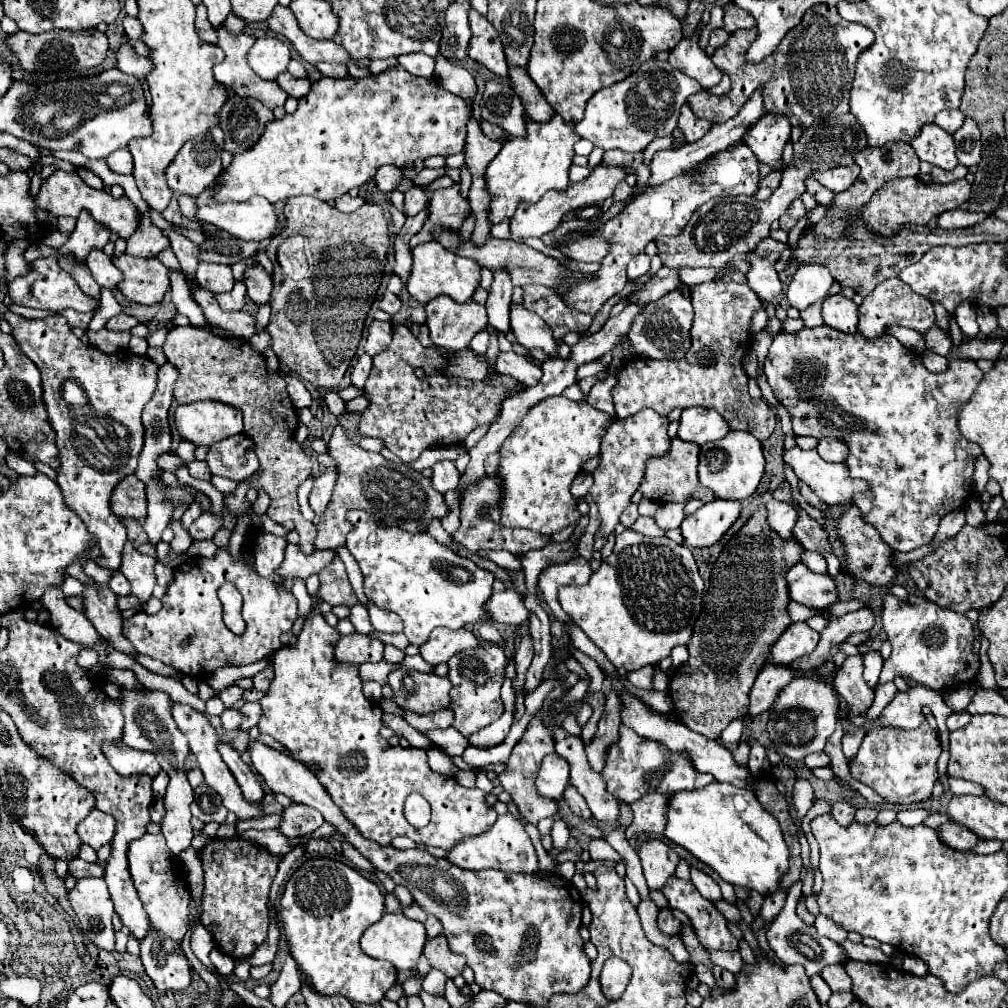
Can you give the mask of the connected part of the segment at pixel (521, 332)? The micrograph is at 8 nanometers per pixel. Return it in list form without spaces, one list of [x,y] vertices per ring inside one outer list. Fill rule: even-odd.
[[[511,304],[511,330],[525,348],[541,348],[551,358],[557,358],[557,344],[551,328],[523,304]]]

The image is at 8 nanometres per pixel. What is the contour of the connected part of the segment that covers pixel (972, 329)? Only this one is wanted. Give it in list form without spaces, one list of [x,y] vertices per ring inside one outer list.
[[[959,304],[955,308],[955,320],[957,320],[957,324],[959,324],[959,328],[961,328],[961,332],[965,336],[973,338],[973,336],[979,334],[979,326],[975,322],[975,308],[973,308],[973,304]]]

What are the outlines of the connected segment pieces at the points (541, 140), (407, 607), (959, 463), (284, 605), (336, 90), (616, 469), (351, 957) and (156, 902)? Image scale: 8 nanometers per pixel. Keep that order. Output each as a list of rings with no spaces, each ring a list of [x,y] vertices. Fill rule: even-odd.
[[[553,114],[547,124],[527,118],[525,128],[527,134],[509,138],[485,172],[487,188],[491,192],[489,222],[501,222],[505,216],[511,218],[521,200],[537,202],[547,190],[563,190],[569,186],[569,166],[575,156],[573,144],[579,140],[573,124],[567,124],[559,114]]]
[[[349,512],[349,522],[355,524],[355,528],[347,534],[347,548],[355,556],[355,560],[361,566],[361,572],[365,576],[365,596],[373,600],[379,608],[395,612],[401,616],[405,626],[405,636],[411,644],[421,646],[429,638],[431,630],[437,626],[445,626],[451,630],[463,628],[467,622],[485,622],[485,600],[493,596],[493,582],[495,576],[479,568],[469,558],[461,558],[447,550],[443,544],[439,544],[435,538],[431,538],[427,532],[421,534],[409,534],[401,528],[381,528],[369,512]]]
[[[817,326],[817,328],[803,328],[795,334],[787,334],[787,332],[779,332],[769,348],[769,354],[765,358],[765,376],[769,386],[773,388],[775,396],[779,398],[779,402],[789,410],[791,414],[791,422],[793,422],[793,432],[795,436],[813,436],[817,440],[821,438],[835,438],[835,440],[843,440],[849,446],[849,458],[847,458],[847,466],[851,470],[853,478],[863,478],[869,482],[871,490],[855,496],[855,506],[861,510],[861,516],[867,524],[871,524],[873,528],[877,528],[877,532],[881,534],[881,538],[885,540],[885,544],[889,544],[889,548],[897,550],[897,552],[911,552],[919,546],[925,546],[933,540],[939,522],[933,520],[941,520],[943,516],[951,514],[953,510],[959,510],[967,504],[967,500],[973,494],[973,470],[975,470],[975,460],[977,456],[981,456],[981,446],[963,438],[963,434],[957,430],[957,412],[961,410],[961,406],[969,400],[969,396],[975,392],[979,380],[983,378],[983,372],[977,368],[977,364],[973,360],[951,360],[949,368],[945,372],[933,374],[929,370],[925,370],[921,356],[909,348],[905,348],[895,336],[879,336],[877,340],[865,340],[865,336],[861,334],[845,334],[845,332],[837,332],[835,328],[829,326]]]
[[[251,526],[245,532],[239,560],[233,560],[229,546],[225,546],[219,548],[213,558],[193,556],[177,566],[175,578],[163,596],[163,608],[157,614],[137,612],[123,622],[125,636],[135,646],[135,650],[139,654],[161,660],[163,664],[169,664],[177,672],[193,676],[195,680],[209,676],[209,670],[229,665],[245,666],[277,652],[283,646],[279,640],[281,634],[291,630],[297,618],[297,600],[289,590],[257,576],[249,564],[249,558],[253,558],[249,548],[255,544],[253,534],[259,532],[259,526]],[[225,582],[233,582],[243,596],[243,618],[247,622],[247,632],[241,636],[233,634],[221,618],[223,608],[217,598],[217,590]],[[185,638],[187,644],[183,644]]]
[[[389,68],[383,74],[365,76],[365,78],[321,78],[313,82],[311,92],[299,100],[299,108],[293,114],[287,114],[283,120],[273,120],[267,124],[261,140],[249,152],[233,156],[229,168],[217,178],[217,200],[245,202],[251,196],[263,196],[269,202],[285,202],[297,194],[313,196],[319,200],[337,200],[347,194],[351,188],[359,188],[375,172],[385,166],[405,166],[405,162],[415,158],[431,156],[449,156],[463,152],[467,136],[467,118],[471,106],[465,104],[459,96],[443,90],[435,80],[417,78],[405,68]]]
[[[649,408],[633,414],[631,418],[613,418],[613,422],[607,426],[605,436],[601,438],[601,450],[599,450],[599,466],[593,472],[595,484],[591,486],[589,494],[599,506],[601,514],[601,526],[595,550],[601,550],[607,542],[607,536],[615,530],[619,524],[619,516],[625,510],[625,506],[631,504],[631,496],[639,490],[639,484],[645,474],[645,462],[651,456],[661,456],[669,450],[669,436],[667,436],[669,420]]]
[[[309,858],[305,860],[289,878],[285,886],[285,894],[281,898],[281,916],[283,916],[283,926],[287,932],[289,940],[289,950],[293,958],[297,960],[299,970],[305,974],[305,978],[313,984],[313,988],[321,994],[341,994],[351,1002],[365,1002],[365,1004],[375,1004],[379,1002],[385,992],[395,984],[397,980],[397,970],[393,964],[375,960],[363,952],[359,946],[361,934],[381,920],[385,914],[383,906],[383,892],[381,888],[365,878],[359,870],[331,858]]]
[[[145,834],[143,838],[133,840],[129,844],[127,860],[133,884],[139,892],[139,900],[143,902],[145,912],[149,914],[151,926],[173,940],[183,940],[189,926],[191,892],[183,874],[181,860],[173,856],[173,852],[169,852],[165,838],[161,834]]]

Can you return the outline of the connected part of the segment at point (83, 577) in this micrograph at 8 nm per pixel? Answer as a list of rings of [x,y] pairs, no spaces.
[[[73,564],[73,566],[69,566],[69,568],[67,568],[67,574],[73,576],[73,578],[77,578],[77,580],[79,580],[81,584],[85,584],[85,586],[87,586],[87,584],[95,584],[95,582],[83,572],[83,566],[81,566],[81,564]]]

